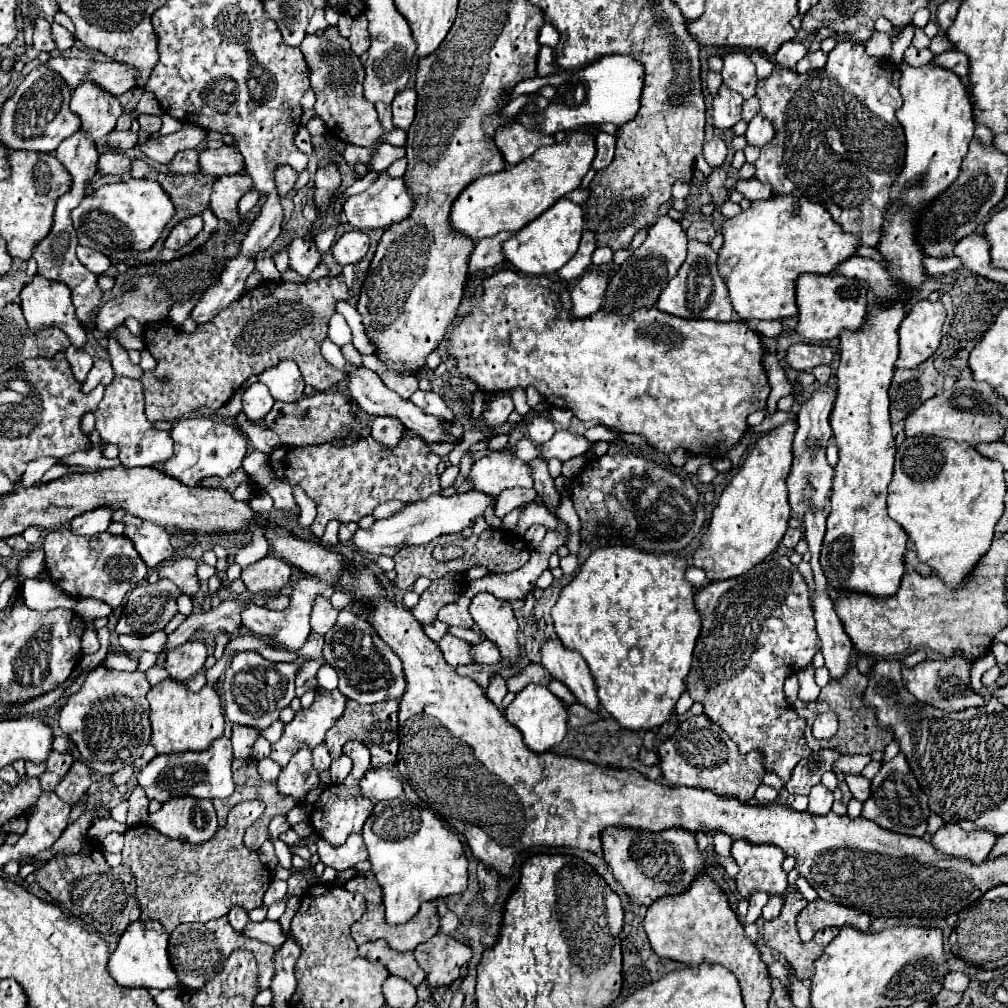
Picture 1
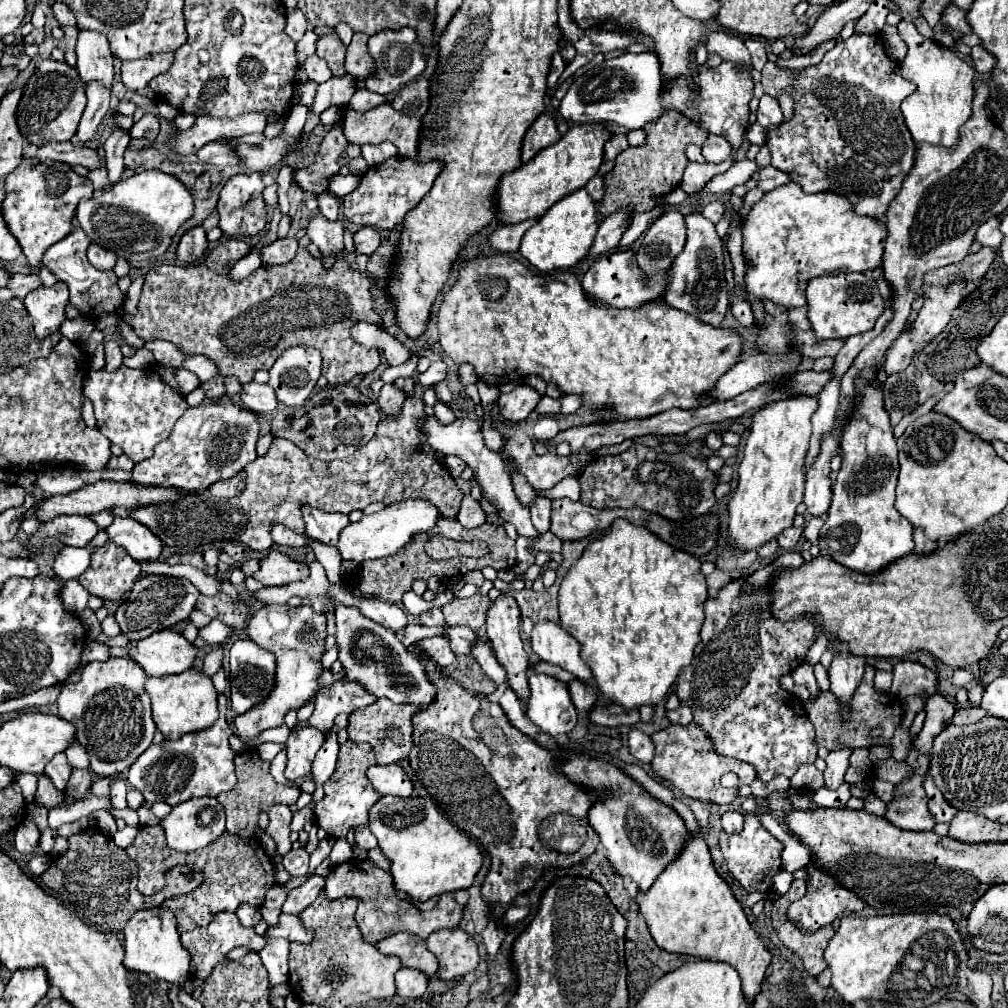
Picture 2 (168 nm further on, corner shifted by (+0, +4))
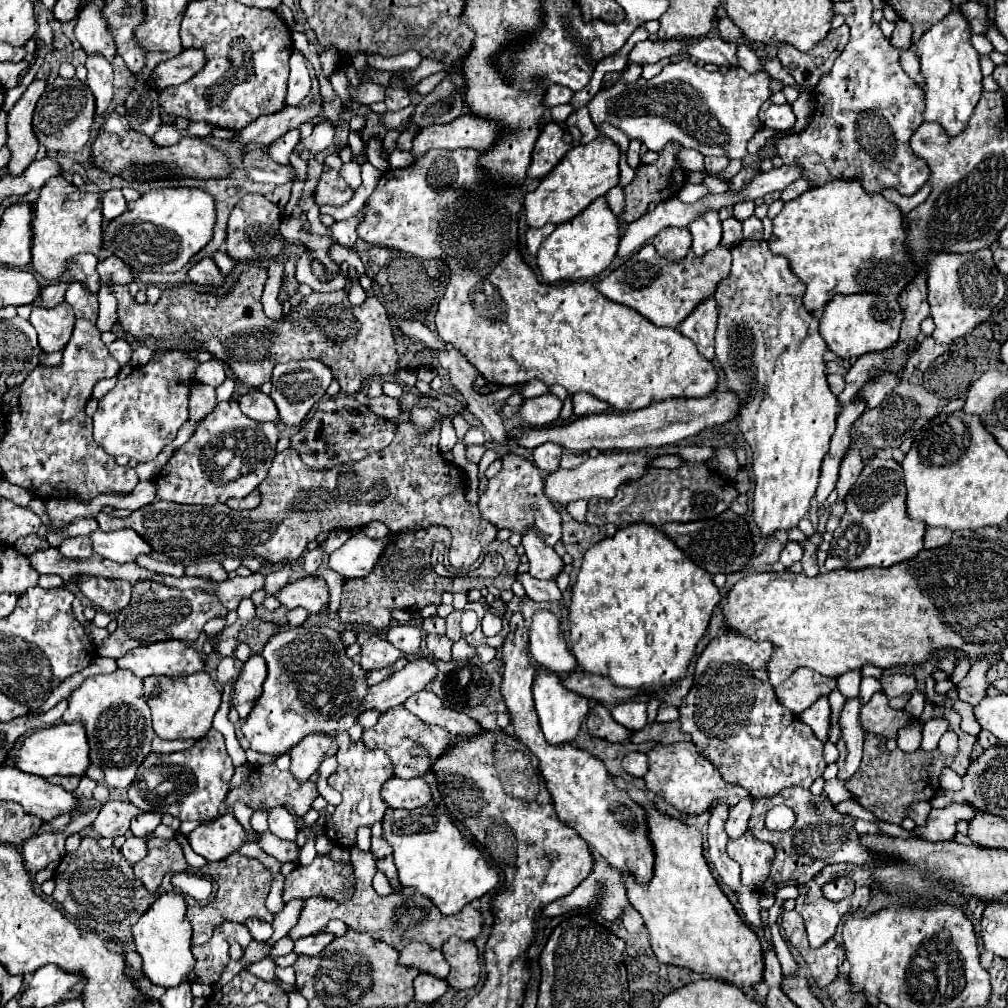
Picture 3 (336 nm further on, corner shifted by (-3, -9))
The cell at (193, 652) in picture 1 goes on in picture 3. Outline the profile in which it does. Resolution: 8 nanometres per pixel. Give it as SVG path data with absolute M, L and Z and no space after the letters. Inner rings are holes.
M178 640L134 648L124 658L118 658L116 664L118 668L132 670L138 678L146 678L152 674L182 676L200 672L204 668L204 660L200 658L200 654L192 646Z

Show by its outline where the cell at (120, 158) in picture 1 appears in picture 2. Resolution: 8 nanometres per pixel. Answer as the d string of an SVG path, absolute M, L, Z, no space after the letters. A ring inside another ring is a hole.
M73 141L47 143L47 145L39 147L33 161L39 163L39 161L45 161L45 159L61 161L61 163L67 163L71 167L73 165L83 165L87 169L97 169L105 161L105 157L99 151L95 151L91 147L85 147L85 145L79 145L79 143L73 143Z

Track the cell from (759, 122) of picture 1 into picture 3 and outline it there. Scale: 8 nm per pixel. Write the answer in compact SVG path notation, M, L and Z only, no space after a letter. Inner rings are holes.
M772 104L764 116L764 124L774 130L788 130L794 126L794 122L796 122L796 116L794 116L790 104L784 104L784 106Z

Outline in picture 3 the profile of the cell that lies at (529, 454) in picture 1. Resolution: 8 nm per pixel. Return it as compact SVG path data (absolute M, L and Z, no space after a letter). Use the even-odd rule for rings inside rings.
M566 452L566 454L562 456L560 468L576 468L576 466L580 466L584 460L586 460L586 454L570 454L570 452Z

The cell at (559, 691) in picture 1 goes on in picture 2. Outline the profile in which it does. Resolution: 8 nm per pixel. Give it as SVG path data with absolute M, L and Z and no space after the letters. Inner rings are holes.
M577 679L569 683L569 695L571 695L577 711L581 711L581 713L587 713L597 701L597 691L593 691L589 685L583 685Z

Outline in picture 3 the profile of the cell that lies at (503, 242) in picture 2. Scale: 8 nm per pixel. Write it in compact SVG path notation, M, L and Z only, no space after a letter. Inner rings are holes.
M546 224L546 226L542 226L542 228L530 228L528 232L526 232L526 246L528 246L528 252L530 254L536 254L538 252L538 248L540 248L540 244L554 232L554 224Z

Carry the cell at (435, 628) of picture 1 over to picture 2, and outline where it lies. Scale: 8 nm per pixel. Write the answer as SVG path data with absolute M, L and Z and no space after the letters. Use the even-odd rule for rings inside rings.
M431 609L431 611L425 611L419 615L421 619L421 625L427 625L427 627L435 627L435 625L445 625L445 619L443 619L443 613L441 609Z

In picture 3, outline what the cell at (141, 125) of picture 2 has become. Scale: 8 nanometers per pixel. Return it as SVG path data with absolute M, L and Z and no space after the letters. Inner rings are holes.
M164 124L164 126L154 134L154 138L152 138L152 142L154 142L156 146L174 146L174 144L178 144L180 140L182 140L182 134L178 132L176 126L170 126L170 124Z

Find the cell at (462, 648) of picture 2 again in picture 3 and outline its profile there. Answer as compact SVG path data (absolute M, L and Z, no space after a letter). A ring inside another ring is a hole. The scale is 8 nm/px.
M428 634L426 640L428 640L428 650L430 650L430 654L434 658L444 660L444 662L450 662L450 646L452 646L452 642L446 636Z

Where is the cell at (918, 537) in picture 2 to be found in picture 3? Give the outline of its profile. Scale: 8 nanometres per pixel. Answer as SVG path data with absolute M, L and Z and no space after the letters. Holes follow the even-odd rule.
M928 528L926 536L924 536L924 548L938 548L948 544L952 538L950 530L942 530L942 528Z

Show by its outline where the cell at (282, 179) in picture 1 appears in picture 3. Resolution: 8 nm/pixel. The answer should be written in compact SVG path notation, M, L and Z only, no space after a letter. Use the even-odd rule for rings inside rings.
M330 154L326 158L324 172L320 176L320 182L318 182L316 194L314 194L314 200L318 204L344 206L354 196L354 190L344 182L344 178L338 172L340 166L342 166L342 160L340 160L338 154Z

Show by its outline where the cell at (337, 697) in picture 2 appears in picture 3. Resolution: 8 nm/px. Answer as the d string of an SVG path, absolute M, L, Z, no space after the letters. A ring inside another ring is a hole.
M416 658L396 674L386 678L384 682L370 686L368 696L362 700L362 706L366 710L378 708L380 712L386 712L388 708L404 704L406 698L410 698L412 694L424 690L424 686L434 676L436 676L436 666L428 660Z

